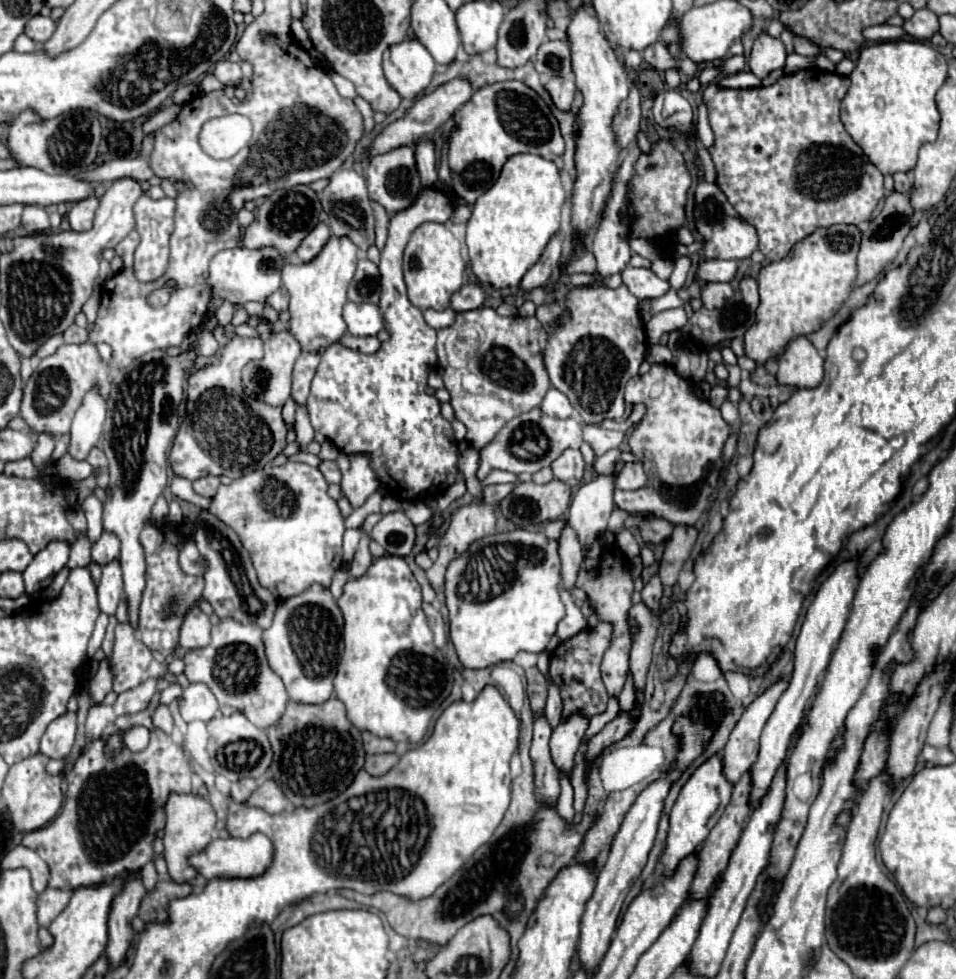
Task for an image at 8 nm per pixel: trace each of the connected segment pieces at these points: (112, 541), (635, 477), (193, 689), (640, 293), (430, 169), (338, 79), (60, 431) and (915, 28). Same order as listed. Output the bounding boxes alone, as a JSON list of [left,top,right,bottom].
[[92,531,120,565],[614,463,646,491],[178,683,218,721],[620,265,670,301],[416,141,438,187],[330,73,356,99],[20,343,110,437],[904,9,938,39]]

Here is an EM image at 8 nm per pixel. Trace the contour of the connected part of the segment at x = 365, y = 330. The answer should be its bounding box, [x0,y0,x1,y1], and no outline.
[342,303,384,337]

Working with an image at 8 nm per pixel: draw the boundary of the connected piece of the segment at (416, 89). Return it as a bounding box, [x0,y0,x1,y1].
[384,39,436,99]

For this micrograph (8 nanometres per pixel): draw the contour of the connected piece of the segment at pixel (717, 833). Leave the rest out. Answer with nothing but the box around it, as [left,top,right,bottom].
[690,771,752,893]

